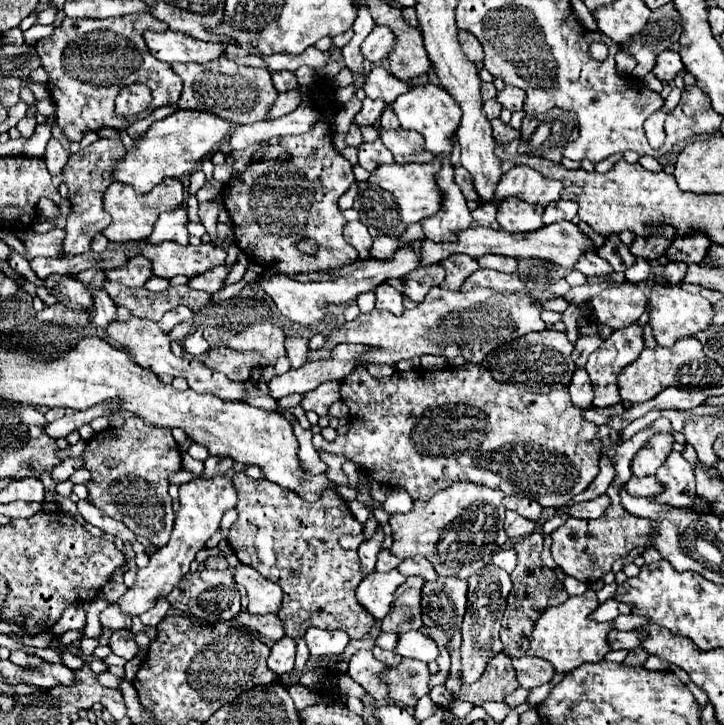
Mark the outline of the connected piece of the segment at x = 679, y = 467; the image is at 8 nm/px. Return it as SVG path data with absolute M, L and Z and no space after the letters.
M671 451L667 461L657 469L655 479L663 485L663 491L653 495L655 503L673 507L691 507L695 495L693 465L683 459L681 453Z

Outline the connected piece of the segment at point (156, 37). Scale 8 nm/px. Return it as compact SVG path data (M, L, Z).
M147 31L145 43L151 51L153 57L165 63L191 63L191 61L213 61L221 57L223 43L211 43L211 41L201 41L183 33L175 31Z

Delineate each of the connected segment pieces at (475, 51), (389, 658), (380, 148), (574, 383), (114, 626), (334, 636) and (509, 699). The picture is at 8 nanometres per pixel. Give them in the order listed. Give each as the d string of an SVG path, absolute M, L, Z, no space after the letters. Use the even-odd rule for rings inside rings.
M459 31L459 41L461 41L461 47L463 47L465 55L473 63L481 63L483 61L483 49L481 49L481 43L477 41L477 37L473 37L469 31Z
M373 647L373 655L375 655L375 659L379 659L379 661L385 663L385 665L397 665L397 661L401 661L401 657L399 657L397 653L393 653L393 651L383 651L383 649L379 649L379 647Z
M377 139L375 143L363 143L359 147L359 165L367 171L377 169L383 163L393 163L393 155L385 149L385 145Z
M583 367L573 373L573 379L569 383L569 395L571 395L573 405L577 405L579 409L589 409L593 405L591 379Z
M109 605L101 615L101 627L109 629L109 631L119 631L119 629L131 629L131 617L125 617L121 613L121 609L117 609L117 605Z
M309 629L305 633L305 641L311 657L339 657L347 647L349 637L345 637L345 633L329 633L325 629Z
M517 687L513 693L509 693L509 695L503 699L503 703L509 705L509 707L517 707L517 705L525 703L525 699L527 699L527 689Z

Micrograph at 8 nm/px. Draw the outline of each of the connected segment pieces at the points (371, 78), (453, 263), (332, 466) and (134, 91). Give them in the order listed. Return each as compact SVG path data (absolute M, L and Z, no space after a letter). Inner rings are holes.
M373 67L373 71L365 77L365 93L369 99L383 99L385 103L393 103L401 93L405 93L411 85L393 77L385 67Z
M461 253L443 259L441 265L445 267L445 273L447 273L441 287L451 289L451 291L459 291L459 287L465 283L465 279L471 277L479 269L479 263L473 257L465 257Z
M319 451L319 457L329 465L327 475L333 477L333 481L337 481L338 485L348 486L348 477L342 470L343 463L348 459L344 456L327 453L327 451Z
M133 83L133 85L127 85L121 89L115 105L117 105L117 115L121 119L127 119L131 115L143 113L151 105L151 93L145 85Z

